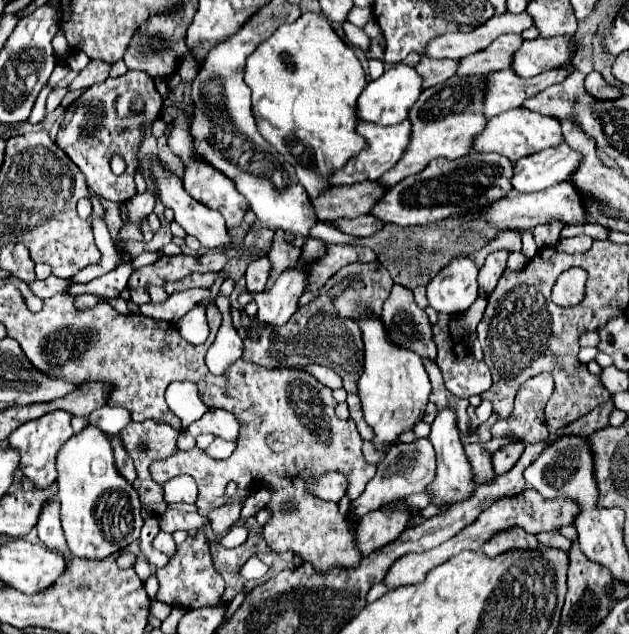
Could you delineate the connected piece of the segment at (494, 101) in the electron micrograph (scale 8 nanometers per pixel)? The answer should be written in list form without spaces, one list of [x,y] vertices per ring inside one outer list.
[[[512,69],[494,71],[486,75],[486,91],[484,91],[484,117],[500,115],[508,109],[520,107],[522,101],[534,97],[536,93],[544,91],[558,81],[564,81],[568,75],[566,69],[552,69],[544,71],[536,77],[522,79],[512,73]]]

